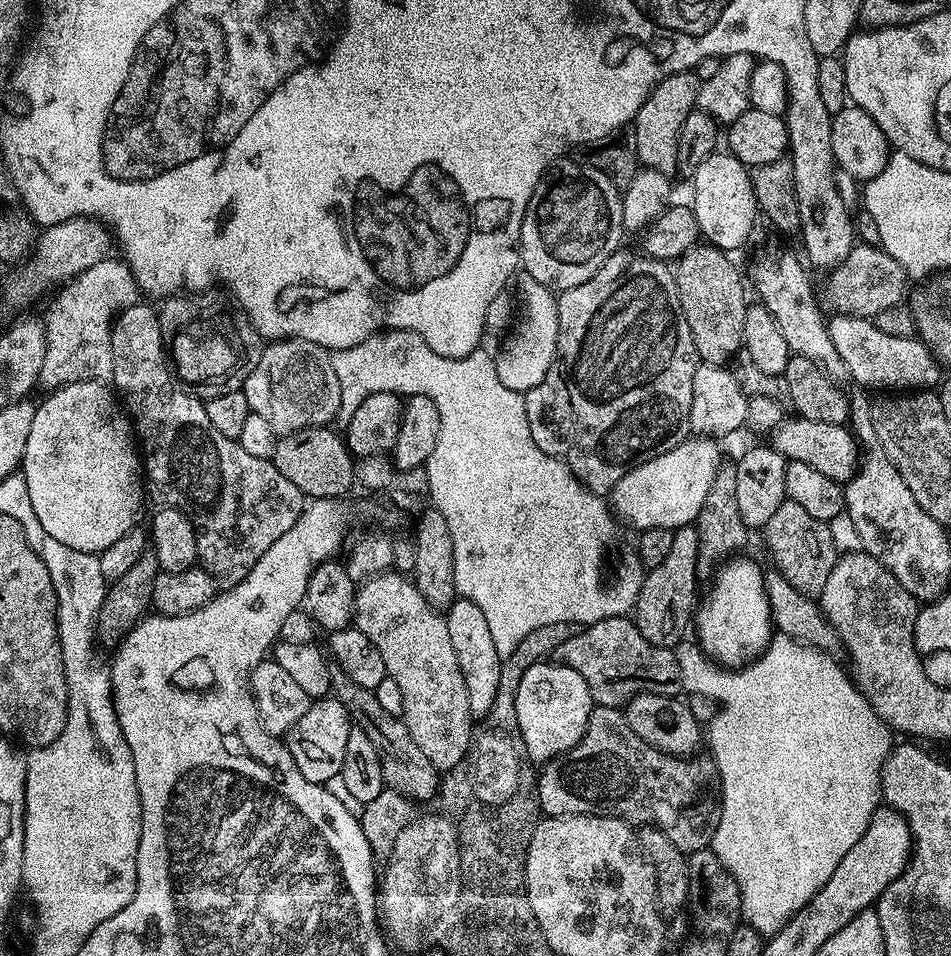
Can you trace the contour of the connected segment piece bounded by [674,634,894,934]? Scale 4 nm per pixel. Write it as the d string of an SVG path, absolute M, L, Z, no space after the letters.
M779 634L773 635L768 642L768 647L754 660L739 668L725 668L716 663L710 656L705 656L700 651L700 645L696 642L681 642L676 645L674 651L678 658L678 670L680 671L680 683L683 691L688 694L702 694L706 698L715 700L720 709L716 717L706 725L706 744L712 747L711 759L716 762L718 773L718 788L722 793L720 804L720 820L716 824L716 832L712 835L711 849L726 866L726 870L738 882L740 887L740 911L743 923L758 930L762 934L777 932L779 928L806 902L810 902L812 895L834 874L834 866L842 862L846 850L862 838L870 818L875 814L881 803L880 775L886 758L894 747L894 733L885 724L882 718L878 718L876 711L870 706L870 702L860 693L851 675L840 669L839 664L829 653L821 652L818 648L811 648L805 644L799 644L790 639L789 636Z

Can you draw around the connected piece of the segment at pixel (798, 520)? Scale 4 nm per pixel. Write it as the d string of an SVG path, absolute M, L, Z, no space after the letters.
M785 498L782 506L778 506L778 511L770 517L770 522L766 522L762 536L764 536L764 544L768 547L773 562L776 563L773 564L775 571L780 572L782 578L786 578L790 586L794 586L794 590L813 598L819 598L822 594L822 586L826 586L826 578L830 578L830 570L838 559L838 551L831 540L827 523L812 517L803 506L798 506L798 502Z

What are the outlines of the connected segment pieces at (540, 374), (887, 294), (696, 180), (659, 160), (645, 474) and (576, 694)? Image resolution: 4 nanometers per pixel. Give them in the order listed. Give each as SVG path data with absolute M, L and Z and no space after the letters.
M527 278L521 280L520 300L518 296L518 311L515 313L514 323L503 337L504 345L501 346L500 353L495 353L494 359L502 386L506 386L506 390L523 394L534 390L534 386L538 386L538 382L546 378L546 370L550 370L556 357L558 296L553 289L542 286L542 282Z
M857 243L842 263L827 273L828 296L837 313L871 318L890 306L905 303L910 292L908 273L883 248L872 244Z
M716 150L705 158L690 176L692 201L690 207L698 222L701 237L714 248L733 250L748 240L758 220L752 173L749 165L727 150Z
M692 70L670 74L658 82L651 94L642 100L642 110L638 110L636 115L634 131L638 158L643 167L658 170L667 177L677 171L679 131L687 116L696 108L700 82Z
M696 434L674 446L674 450L666 450L666 454L658 454L637 468L631 468L610 493L610 508L615 519L635 530L675 530L695 525L706 493L714 483L714 474L718 474L722 463L720 448L716 444L719 443L715 439Z
M555 662L530 666L526 674L522 674L522 682L518 682L518 694L514 698L518 726L529 758L534 762L547 762L570 751L582 734L586 734L593 707L590 690L578 670L570 670L570 666Z

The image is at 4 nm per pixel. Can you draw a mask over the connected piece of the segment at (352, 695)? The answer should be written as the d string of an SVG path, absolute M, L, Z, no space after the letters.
M329 663L328 669L332 683L331 695L346 708L351 723L360 728L362 734L366 734L366 738L370 738L378 750L378 762L382 762L385 785L408 800L427 802L433 799L440 787L441 773L430 762L430 758L418 750L418 742L410 738L410 730L404 725L403 719L382 710L375 691L366 686L358 686L358 682L354 682L350 674L343 672L336 663Z

